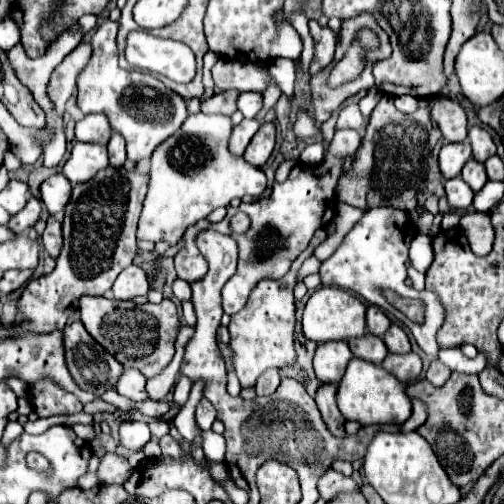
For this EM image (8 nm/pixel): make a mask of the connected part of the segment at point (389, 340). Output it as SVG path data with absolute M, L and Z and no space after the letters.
M392 324L388 328L388 332L384 334L384 344L388 346L388 350L392 354L408 354L410 352L410 340L398 324Z

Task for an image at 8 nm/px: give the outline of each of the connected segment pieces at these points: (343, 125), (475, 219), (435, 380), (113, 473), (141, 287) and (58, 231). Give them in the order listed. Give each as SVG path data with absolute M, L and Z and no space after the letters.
M348 104L348 106L344 106L342 112L340 112L336 128L338 128L338 130L346 130L346 128L360 130L362 124L364 124L364 120L362 120L362 114L360 114L360 110L358 110L358 104Z
M470 210L460 220L462 230L466 232L468 244L476 256L486 256L492 250L495 239L495 229L490 224L490 214Z
M432 360L428 372L426 372L426 378L428 382L432 382L434 386L442 386L446 380L450 378L452 370L448 366L444 366L440 360Z
M107 452L101 458L96 474L98 480L106 485L123 485L129 479L132 471L133 468L126 458Z
M136 264L124 268L120 272L120 276L116 278L114 286L112 286L112 294L118 300L132 300L134 296L148 294L148 290L150 288L148 288L148 282L146 282L146 274Z
M50 216L46 230L42 234L42 240L44 240L44 248L48 250L48 254L52 258L58 258L60 248L62 248L62 222L56 220L54 216Z

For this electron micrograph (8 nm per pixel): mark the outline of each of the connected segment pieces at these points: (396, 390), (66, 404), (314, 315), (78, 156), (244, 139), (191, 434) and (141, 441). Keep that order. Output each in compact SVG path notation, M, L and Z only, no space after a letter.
M352 358L346 374L338 386L338 406L346 420L356 420L364 424L402 424L410 418L412 404L406 396L406 386L396 380L382 366L372 362L364 362L360 358Z
M42 378L30 386L30 402L40 418L82 412L82 402L74 394L54 384L50 378Z
M318 288L306 302L302 330L308 340L330 342L330 340L348 340L366 334L366 306L354 294L340 288Z
M76 142L68 162L62 168L62 174L70 182L88 182L106 166L108 166L106 146Z
M242 120L238 126L232 128L232 136L230 136L230 152L234 156L242 156L246 146L250 144L252 136L256 134L256 130L260 128L260 122L256 120Z
M196 384L194 388L192 388L192 392L190 392L190 398L188 398L188 402L184 404L184 408L176 414L176 428L180 430L180 434L186 438L186 442L192 442L196 436L200 436L202 434L202 430L198 428L198 424L196 424L196 418L194 418L194 408L196 408L196 404L200 402L200 398L202 398L202 386L200 384Z
M124 422L120 426L120 444L128 450L140 450L150 440L146 422Z

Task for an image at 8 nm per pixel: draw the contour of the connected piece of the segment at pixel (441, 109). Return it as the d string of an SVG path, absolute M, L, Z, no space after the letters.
M436 96L432 102L430 116L438 124L446 142L464 142L466 140L466 134L468 134L466 114L458 102Z

